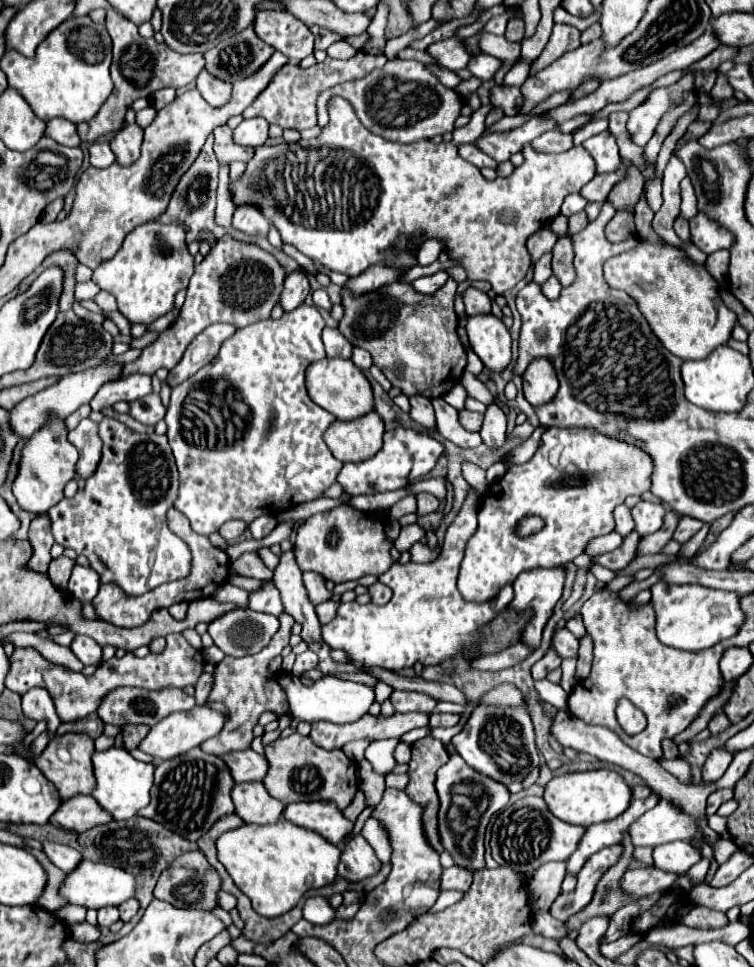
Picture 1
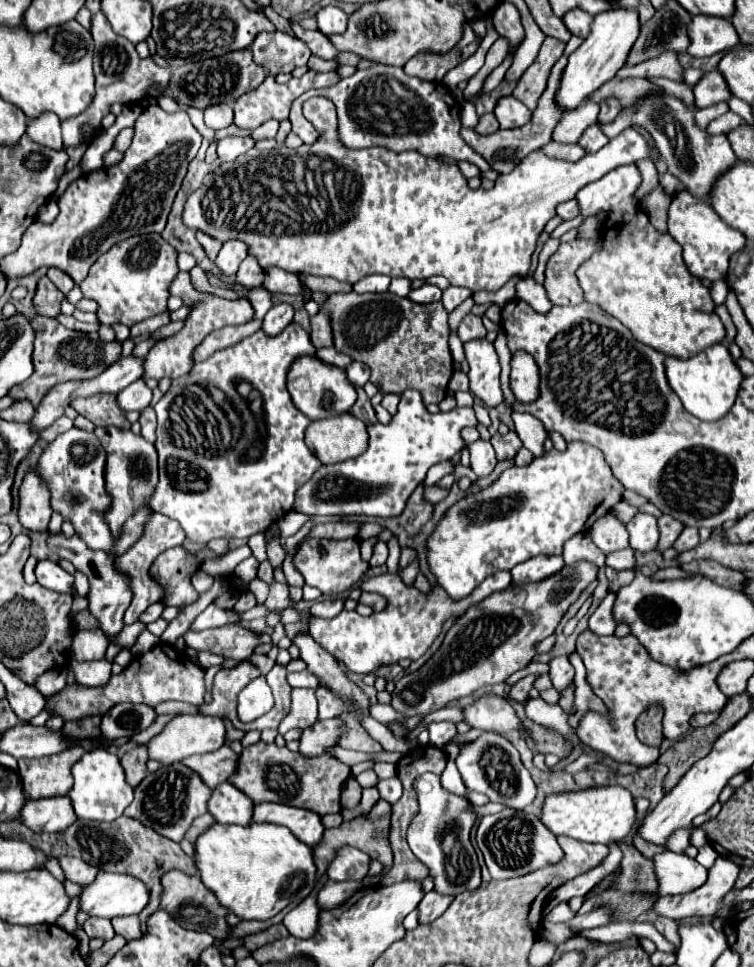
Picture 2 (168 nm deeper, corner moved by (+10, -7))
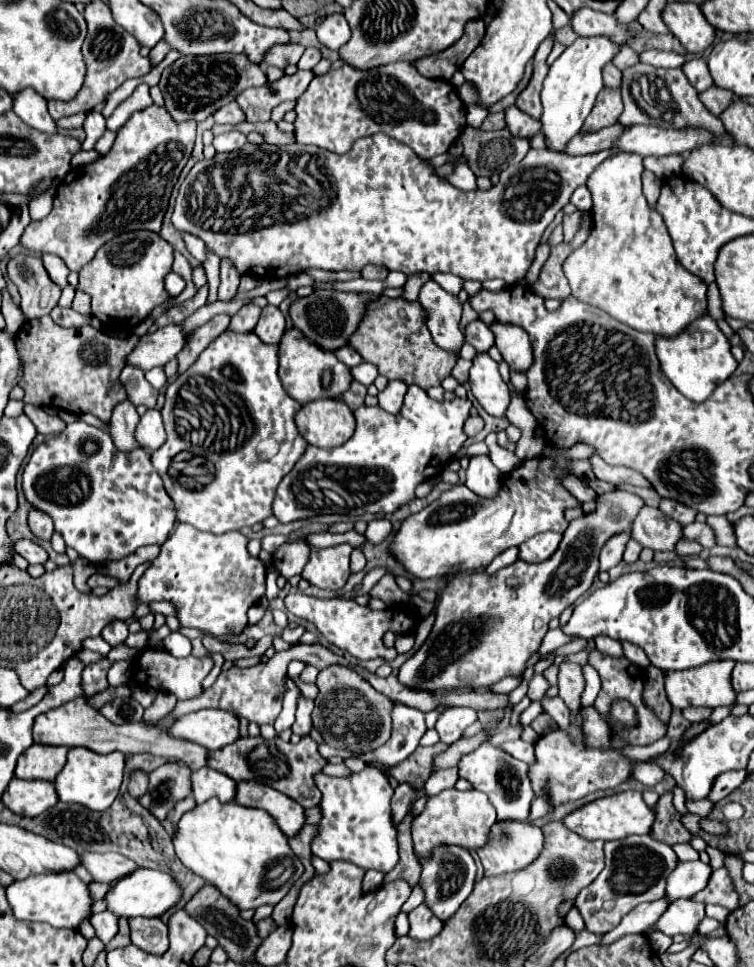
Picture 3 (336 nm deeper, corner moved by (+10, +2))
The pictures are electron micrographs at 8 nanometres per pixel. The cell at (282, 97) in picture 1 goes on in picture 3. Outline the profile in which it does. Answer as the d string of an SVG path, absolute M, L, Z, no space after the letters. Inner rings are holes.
M297 71L293 75L285 75L279 81L267 83L263 87L251 87L245 89L239 97L237 103L247 115L247 121L269 121L273 107L277 107L283 101L293 101L297 99L313 79L311 71Z

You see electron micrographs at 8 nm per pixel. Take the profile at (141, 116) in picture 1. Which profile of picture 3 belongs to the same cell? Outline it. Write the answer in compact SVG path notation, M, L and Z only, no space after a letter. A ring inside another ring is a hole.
M105 131L99 139L97 139L97 143L95 143L95 151L99 153L99 155L105 155L105 153L109 153L109 149L111 149L111 145L113 145L113 141L115 141L115 133L113 131Z

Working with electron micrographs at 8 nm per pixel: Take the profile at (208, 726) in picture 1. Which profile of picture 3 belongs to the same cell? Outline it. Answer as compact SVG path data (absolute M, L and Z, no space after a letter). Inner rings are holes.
M201 709L183 715L171 729L175 737L199 743L209 751L231 745L239 739L239 719L235 713L221 709Z

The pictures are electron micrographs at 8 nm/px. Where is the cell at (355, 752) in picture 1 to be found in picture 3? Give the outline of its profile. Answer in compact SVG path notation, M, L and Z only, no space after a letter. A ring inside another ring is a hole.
M333 665L317 675L319 695L315 697L315 709L311 713L313 727L323 737L323 743L335 749L345 749L355 755L371 753L391 737L391 709L393 701L377 693L365 679L357 677L347 667Z

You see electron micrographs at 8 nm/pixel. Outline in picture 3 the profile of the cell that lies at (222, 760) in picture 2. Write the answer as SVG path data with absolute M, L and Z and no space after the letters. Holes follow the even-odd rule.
M83 697L67 701L65 705L59 705L57 709L39 715L33 725L33 739L35 739L35 743L43 743L43 745L85 747L99 755L121 751L123 755L149 753L149 755L159 755L159 757L167 757L167 759L181 759L193 771L199 767L205 767L205 761L207 761L205 747L191 743L191 741L183 741L179 737L173 737L169 733L169 727L161 729L161 727L157 727L153 723L145 723L145 721L129 723L129 725L113 725L111 721L101 717L101 713L97 709L93 709Z

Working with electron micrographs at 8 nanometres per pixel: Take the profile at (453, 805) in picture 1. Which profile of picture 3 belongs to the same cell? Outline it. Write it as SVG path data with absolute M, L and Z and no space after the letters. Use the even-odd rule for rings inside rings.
M441 845L433 851L433 857L429 861L421 861L423 873L421 873L421 889L425 893L425 905L433 911L435 917L439 917L443 923L457 913L461 903L469 897L473 883L475 883L475 863L467 849L457 845Z

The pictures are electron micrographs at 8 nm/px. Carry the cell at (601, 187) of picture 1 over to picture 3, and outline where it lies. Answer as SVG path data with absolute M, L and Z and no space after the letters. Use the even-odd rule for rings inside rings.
M617 153L607 157L587 179L586 186L593 195L593 229L587 241L569 255L563 265L571 285L571 295L579 301L593 305L613 319L645 333L673 337L685 329L693 317L707 313L707 287L705 283L683 269L675 257L675 249L667 227L659 213L647 205L647 199L641 191L641 173L643 159L635 153Z

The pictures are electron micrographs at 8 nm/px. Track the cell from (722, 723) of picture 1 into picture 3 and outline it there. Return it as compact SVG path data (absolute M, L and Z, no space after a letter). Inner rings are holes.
M689 707L689 709L683 711L683 717L685 717L689 723L707 721L709 715L711 715L711 709L705 709L705 707Z

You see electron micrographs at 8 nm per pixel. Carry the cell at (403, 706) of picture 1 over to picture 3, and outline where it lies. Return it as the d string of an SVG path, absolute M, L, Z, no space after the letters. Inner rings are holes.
M621 489L609 491L599 497L595 511L585 513L583 517L573 519L569 523L557 553L553 553L549 561L525 563L519 559L513 565L499 569L493 575L485 571L457 573L455 579L451 579L449 585L441 591L433 631L429 633L421 649L403 663L399 671L399 681L415 689L439 691L439 689L465 689L465 687L479 689L479 687L489 687L501 681L503 677L523 677L525 665L529 657L539 649L547 633L549 621L553 617L559 617L565 607L573 605L591 587L599 569L601 547L609 537L613 537L613 533L623 533L631 529L633 517L637 517L643 505L645 505L643 499L635 493L621 491Z

